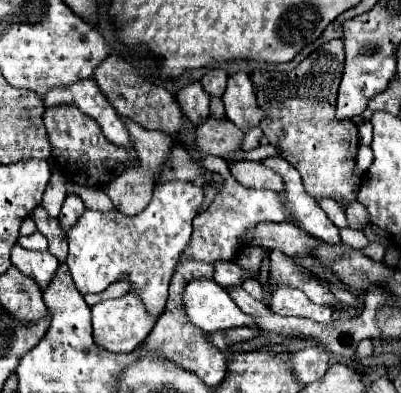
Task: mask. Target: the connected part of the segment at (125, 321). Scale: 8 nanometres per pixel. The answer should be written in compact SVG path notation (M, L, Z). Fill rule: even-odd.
M127 292L121 298L103 300L91 308L93 312L93 338L99 346L109 352L131 352L135 350L157 324L157 316L151 316L143 304L143 300L135 292Z

